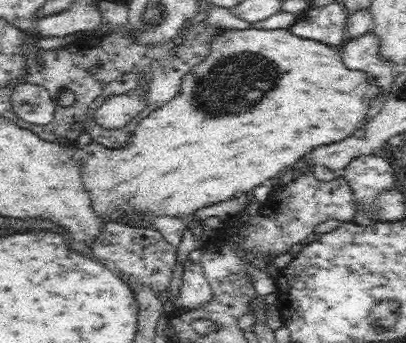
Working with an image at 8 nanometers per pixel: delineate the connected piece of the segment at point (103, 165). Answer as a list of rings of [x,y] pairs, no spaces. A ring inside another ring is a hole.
[[[250,28],[248,30],[226,30],[222,35],[217,37],[217,40],[213,42],[213,46],[211,46],[211,53],[209,56],[201,62],[201,64],[197,64],[197,66],[193,67],[189,72],[184,76],[184,80],[182,81],[182,86],[180,87],[180,94],[177,97],[174,97],[169,103],[165,103],[161,108],[158,108],[156,111],[151,111],[149,116],[146,116],[139,124],[136,126],[136,129],[133,131],[131,135],[130,141],[128,142],[129,146],[127,148],[116,148],[109,149],[105,148],[102,144],[98,142],[91,141],[88,145],[84,146],[84,148],[80,149],[80,156],[83,158],[83,170],[81,170],[81,180],[85,185],[85,188],[91,194],[91,200],[93,200],[93,210],[97,212],[97,214],[101,214],[101,216],[105,216],[107,220],[117,220],[119,216],[123,216],[123,220],[126,221],[125,216],[129,216],[129,214],[139,214],[141,212],[144,218],[151,218],[151,216],[175,216],[175,217],[183,217],[187,219],[191,217],[196,210],[199,208],[203,208],[204,206],[211,206],[211,204],[217,204],[218,202],[223,202],[223,200],[231,199],[232,197],[237,196],[238,194],[250,193],[253,188],[259,185],[263,185],[269,182],[270,178],[273,178],[277,175],[280,175],[283,171],[290,170],[300,159],[303,159],[304,156],[311,153],[311,148],[315,148],[315,146],[321,146],[321,144],[333,144],[333,142],[339,142],[339,140],[343,140],[343,138],[347,138],[349,134],[353,134],[353,130],[357,130],[359,128],[359,124],[361,124],[361,120],[365,120],[365,116],[367,116],[367,112],[369,112],[369,104],[371,104],[371,98],[375,96],[375,94],[379,94],[379,89],[375,88],[373,84],[375,84],[375,80],[373,82],[369,82],[369,78],[367,78],[367,74],[365,72],[357,72],[357,70],[349,70],[349,68],[345,68],[345,64],[343,64],[343,60],[341,60],[341,49],[329,46],[329,44],[323,44],[323,42],[315,42],[315,40],[305,40],[305,38],[299,38],[299,36],[295,36],[295,34],[291,34],[290,30],[279,28],[276,30],[259,30],[255,28]]]

